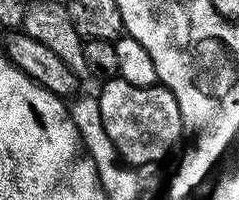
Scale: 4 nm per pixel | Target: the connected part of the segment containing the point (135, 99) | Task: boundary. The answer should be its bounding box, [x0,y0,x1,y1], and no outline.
[97,76,185,168]

